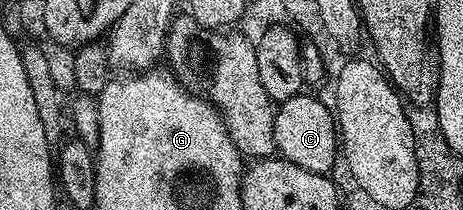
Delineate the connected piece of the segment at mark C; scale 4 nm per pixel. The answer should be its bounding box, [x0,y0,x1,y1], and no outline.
[274,92,337,176]

